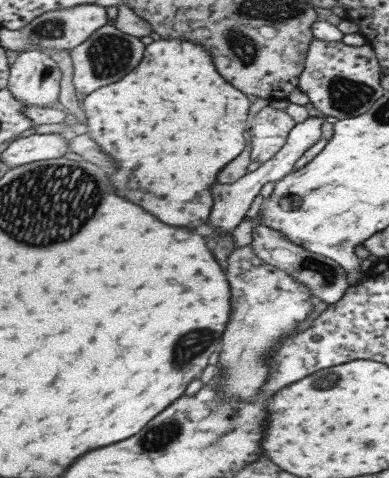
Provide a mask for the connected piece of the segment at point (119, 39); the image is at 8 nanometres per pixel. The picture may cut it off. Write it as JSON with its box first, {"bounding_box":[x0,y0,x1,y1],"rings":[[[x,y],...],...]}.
{"bounding_box":[69,24,146,96],"rings":[[[115,24],[105,25],[103,29],[99,29],[89,37],[83,45],[69,52],[74,64],[73,84],[75,88],[86,96],[107,84],[119,82],[121,78],[131,74],[131,70],[135,70],[141,64],[146,46],[139,37],[127,34]]]}

